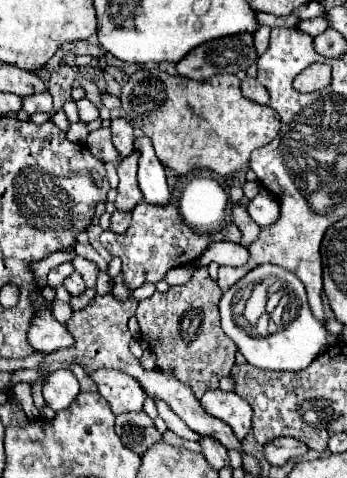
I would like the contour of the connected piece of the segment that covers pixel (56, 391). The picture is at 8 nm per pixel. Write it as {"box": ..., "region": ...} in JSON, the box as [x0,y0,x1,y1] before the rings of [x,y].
{"box":[42,370,80,412],"region":[[[58,370],[46,380],[46,384],[42,386],[42,392],[44,392],[46,404],[54,412],[60,412],[76,400],[80,386],[78,386],[76,376],[70,370]]]}

